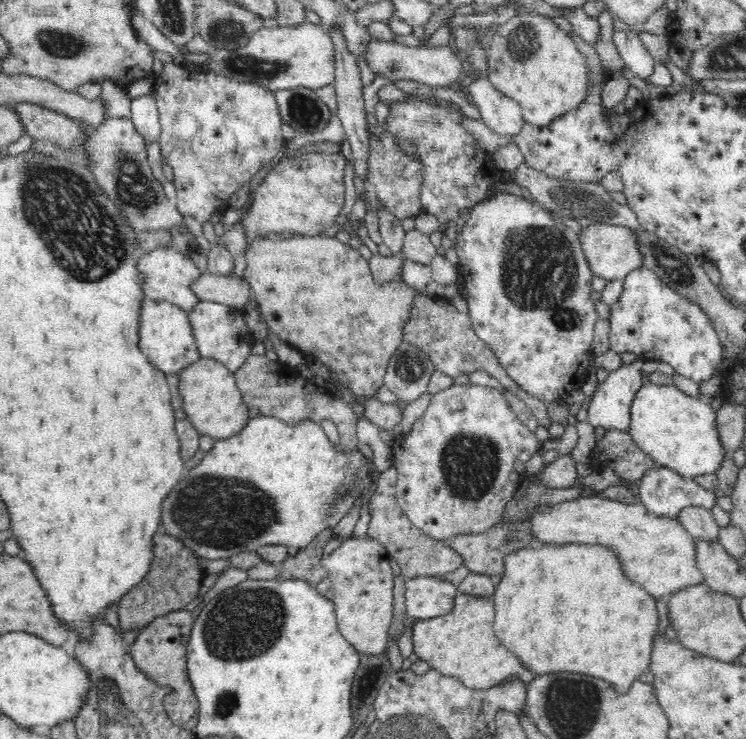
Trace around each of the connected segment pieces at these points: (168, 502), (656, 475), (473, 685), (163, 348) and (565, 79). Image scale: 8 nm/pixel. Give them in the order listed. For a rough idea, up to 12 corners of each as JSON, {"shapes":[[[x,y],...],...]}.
{"shapes":[[[313,420],[214,440],[160,531],[202,559],[305,548],[374,483]],[[662,466],[643,477],[639,502],[676,518],[711,511],[713,491]],[[493,596],[416,620],[413,652],[472,690],[535,675],[502,646]],[[141,300],[138,348],[164,373],[200,356],[187,312]],[[537,13],[492,36],[487,79],[548,126],[586,96],[586,61]]]}

